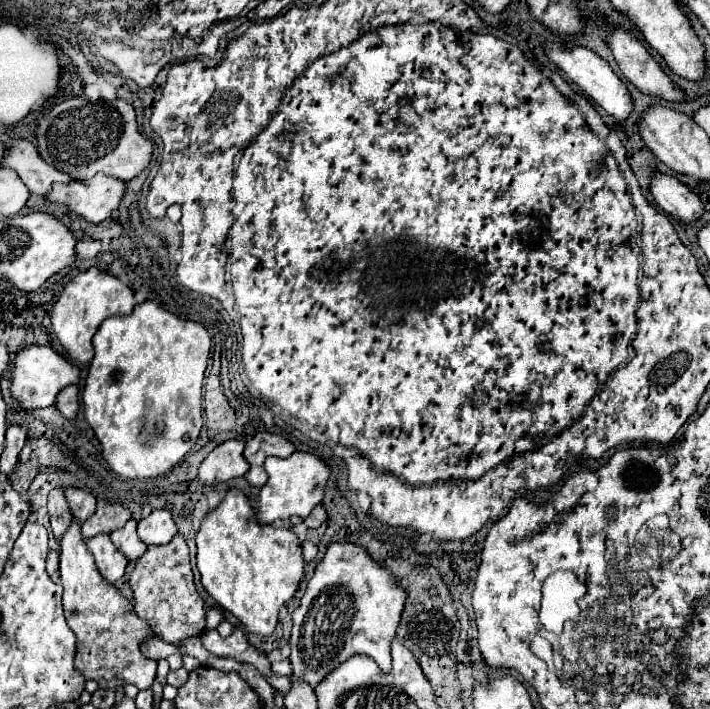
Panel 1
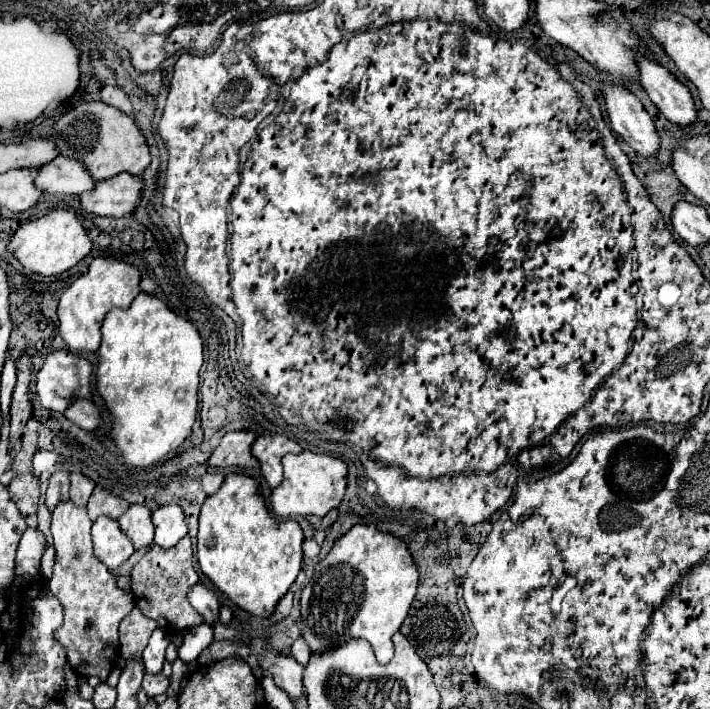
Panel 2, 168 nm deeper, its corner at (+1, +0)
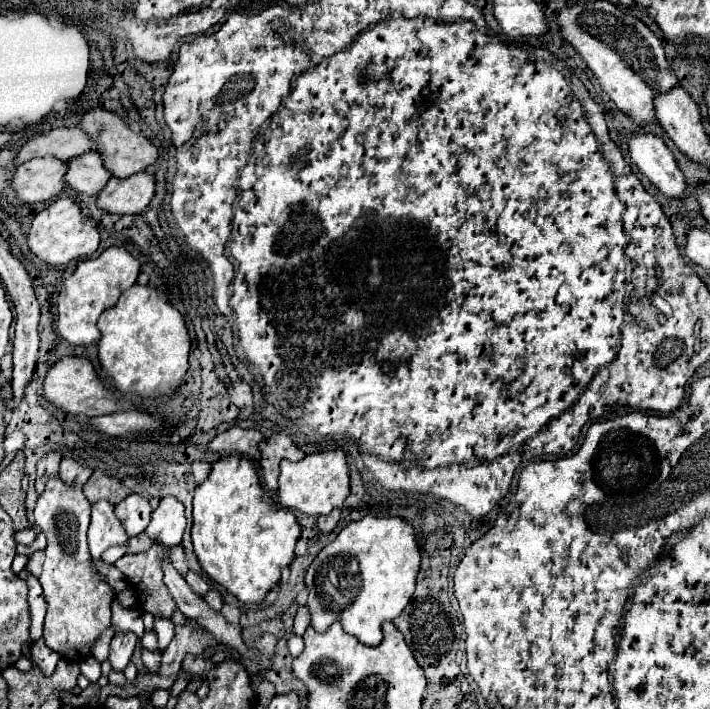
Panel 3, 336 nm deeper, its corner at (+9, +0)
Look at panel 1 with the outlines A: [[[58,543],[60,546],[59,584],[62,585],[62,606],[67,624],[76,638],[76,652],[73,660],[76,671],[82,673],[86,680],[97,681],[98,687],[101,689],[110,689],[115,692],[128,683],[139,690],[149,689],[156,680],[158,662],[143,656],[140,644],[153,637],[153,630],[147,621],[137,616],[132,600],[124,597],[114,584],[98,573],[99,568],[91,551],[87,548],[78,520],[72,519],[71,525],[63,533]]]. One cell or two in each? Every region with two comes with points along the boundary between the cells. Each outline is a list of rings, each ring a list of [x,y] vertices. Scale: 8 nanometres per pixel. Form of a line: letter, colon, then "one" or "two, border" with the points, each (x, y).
A: one

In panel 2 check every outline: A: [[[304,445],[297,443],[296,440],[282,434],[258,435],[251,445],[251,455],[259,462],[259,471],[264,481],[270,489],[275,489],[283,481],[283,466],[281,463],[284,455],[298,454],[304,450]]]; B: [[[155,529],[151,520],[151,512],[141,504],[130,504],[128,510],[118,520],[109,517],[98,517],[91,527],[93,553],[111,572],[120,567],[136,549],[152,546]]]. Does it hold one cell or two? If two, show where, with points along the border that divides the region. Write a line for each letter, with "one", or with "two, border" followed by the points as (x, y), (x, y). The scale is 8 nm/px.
A: one
B: two, border (117, 520), (119, 529), (135, 549)

